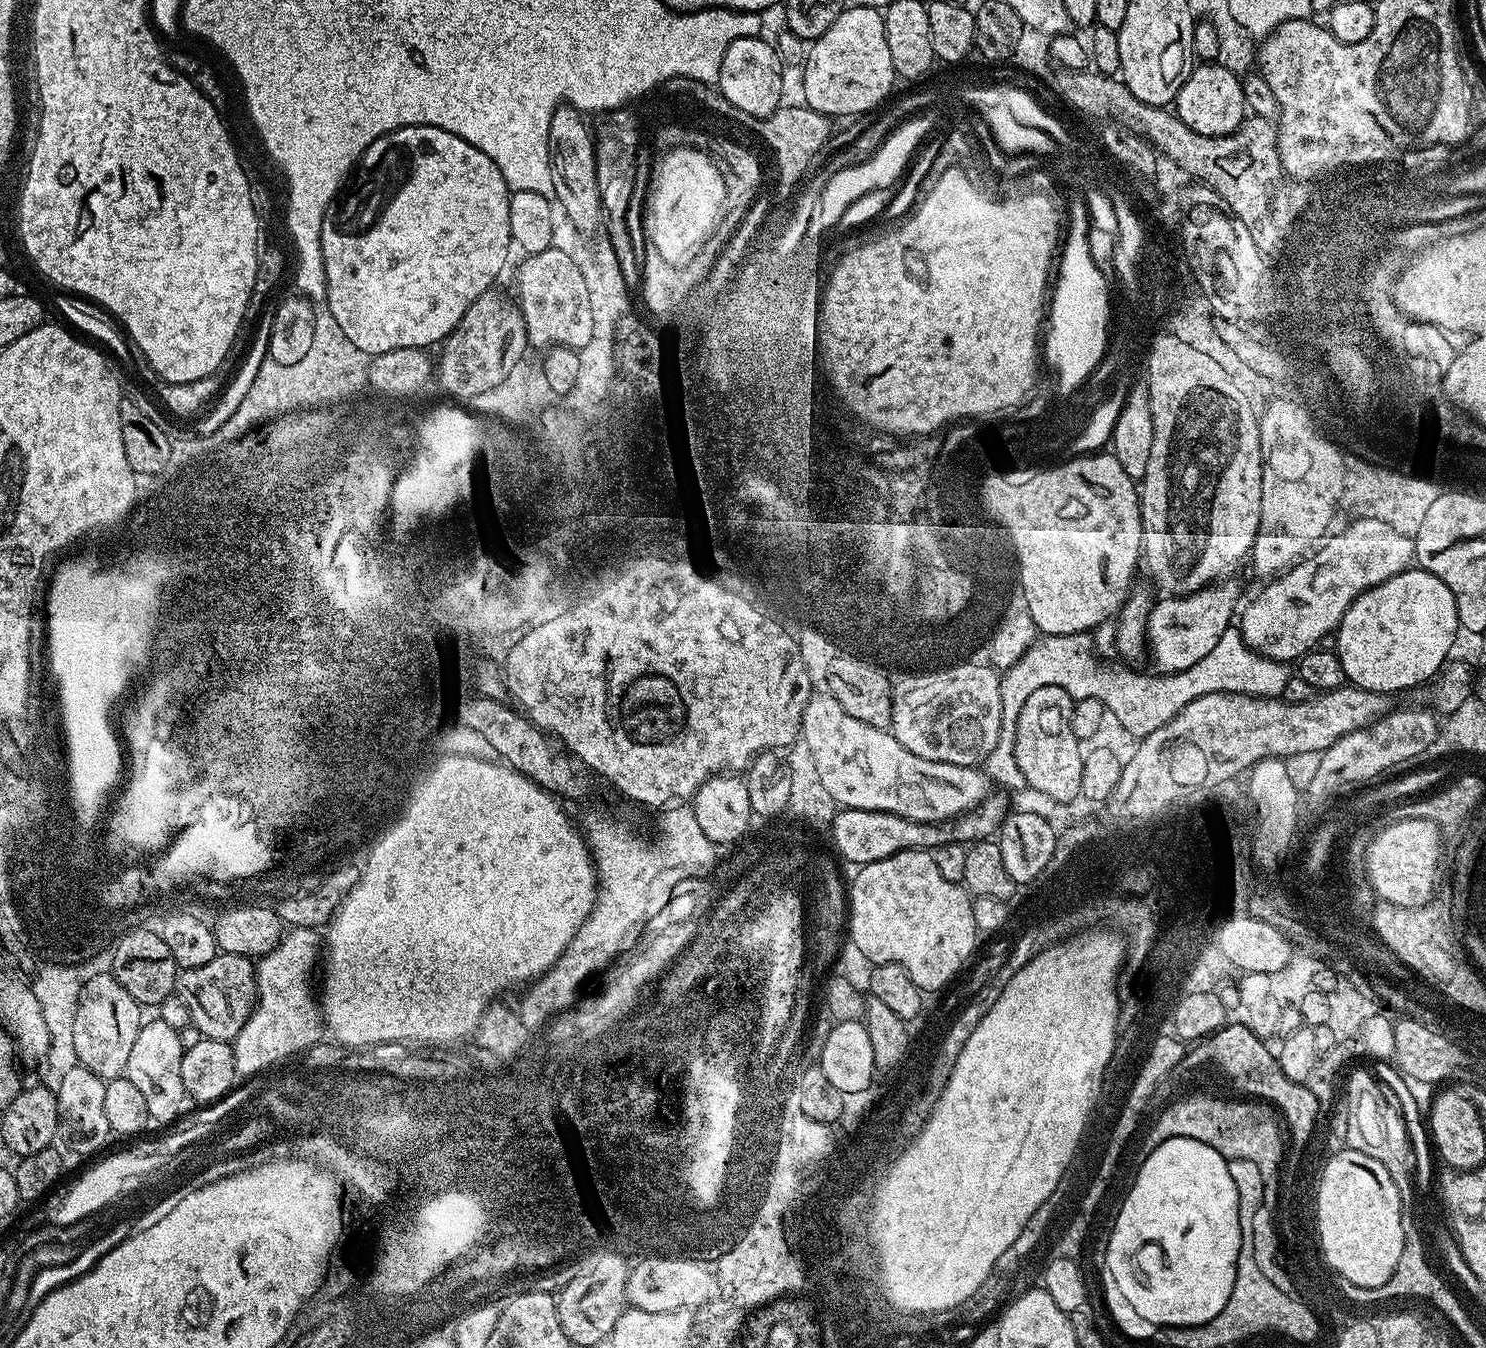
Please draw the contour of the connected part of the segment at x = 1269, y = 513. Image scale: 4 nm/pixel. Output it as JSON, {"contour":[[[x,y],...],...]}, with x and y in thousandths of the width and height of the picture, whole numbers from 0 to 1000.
{"contour":[[[864,296],[862,299],[856,300],[853,308],[851,308],[848,393],[845,395],[845,402],[841,410],[841,419],[847,427],[852,427],[851,429],[858,429],[868,424],[881,412],[882,407],[878,404],[888,404],[892,400],[894,394],[893,392],[896,390],[902,377],[900,366],[903,364],[906,338],[899,333],[898,327],[893,326],[886,318],[888,318],[883,306],[870,297]]]}

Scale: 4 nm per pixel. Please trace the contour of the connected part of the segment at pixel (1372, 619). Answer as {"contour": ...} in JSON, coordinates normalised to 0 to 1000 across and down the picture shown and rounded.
{"contour":[[[948,420],[945,424],[919,438],[910,447],[898,470],[898,483],[903,491],[908,508],[921,513],[943,515],[947,510],[960,508],[968,499],[975,489],[974,483],[980,475],[980,469],[983,468],[980,444],[976,435],[959,421]]]}

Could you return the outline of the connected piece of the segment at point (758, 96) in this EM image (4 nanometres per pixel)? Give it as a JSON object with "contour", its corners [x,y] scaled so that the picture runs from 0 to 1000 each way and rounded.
{"contour":[[[511,27],[497,28],[491,31],[486,43],[483,68],[486,74],[499,87],[513,88],[526,79],[526,46],[522,39],[522,33],[511,30]]]}

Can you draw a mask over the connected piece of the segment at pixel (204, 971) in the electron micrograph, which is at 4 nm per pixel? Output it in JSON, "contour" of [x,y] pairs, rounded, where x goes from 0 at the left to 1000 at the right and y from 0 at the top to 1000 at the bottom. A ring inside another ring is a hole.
{"contour":[[[148,706],[140,717],[127,720],[120,734],[128,749],[129,762],[141,772],[158,772],[172,747],[172,716],[166,709]]]}

